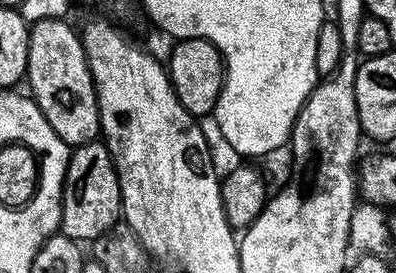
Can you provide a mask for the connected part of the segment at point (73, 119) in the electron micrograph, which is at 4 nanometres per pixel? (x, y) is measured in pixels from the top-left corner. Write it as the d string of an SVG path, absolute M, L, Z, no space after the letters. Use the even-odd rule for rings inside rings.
M58 18L42 19L34 22L28 30L28 71L26 74L26 85L29 85L30 96L38 103L42 115L46 115L46 123L58 131L58 136L67 145L85 145L97 140L101 136L100 112L98 111L98 99L96 98L96 88L92 72L86 59L84 42L81 34L76 33L67 25L68 21Z

